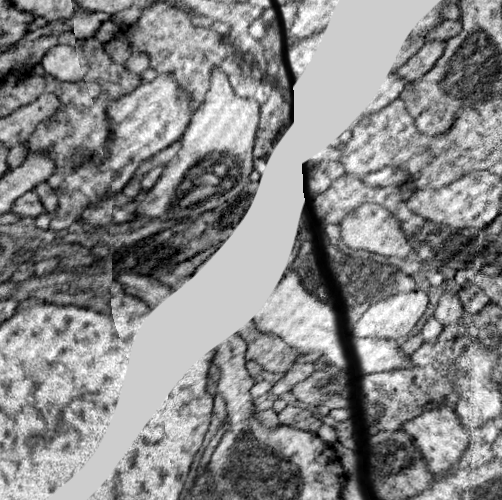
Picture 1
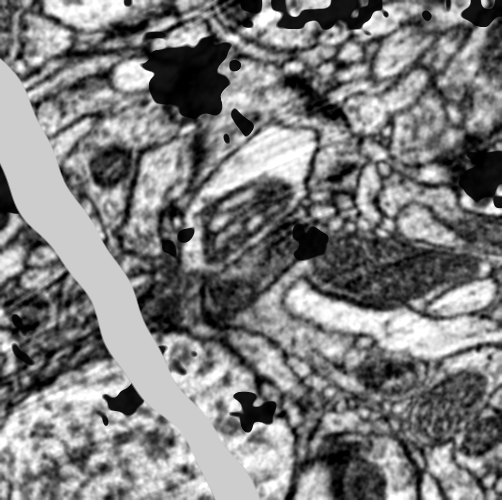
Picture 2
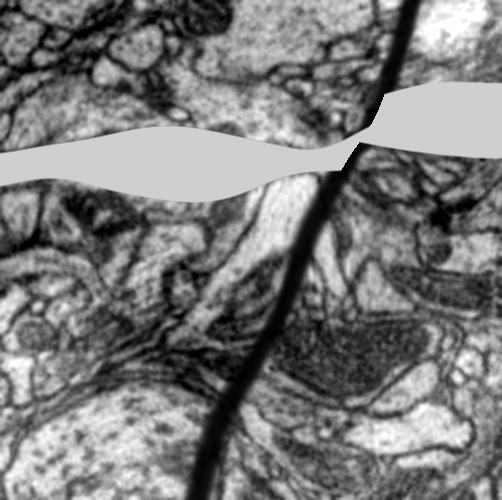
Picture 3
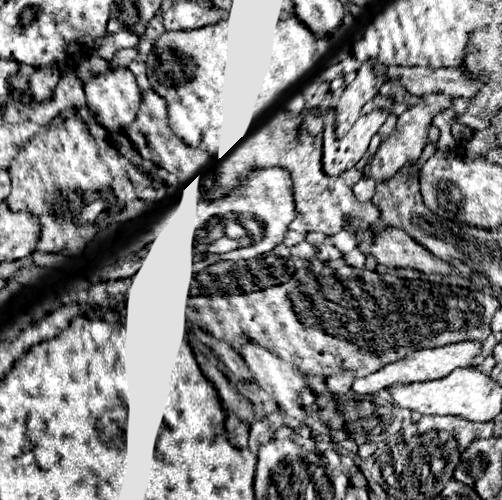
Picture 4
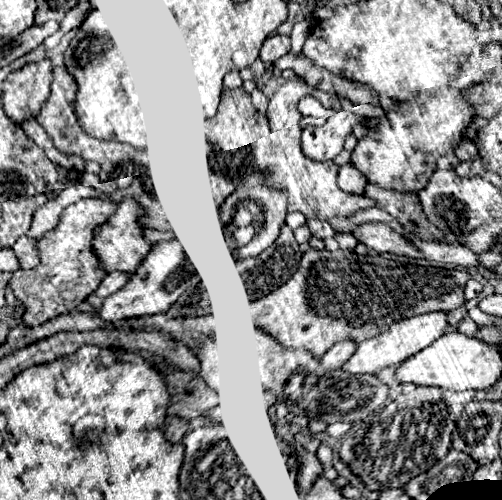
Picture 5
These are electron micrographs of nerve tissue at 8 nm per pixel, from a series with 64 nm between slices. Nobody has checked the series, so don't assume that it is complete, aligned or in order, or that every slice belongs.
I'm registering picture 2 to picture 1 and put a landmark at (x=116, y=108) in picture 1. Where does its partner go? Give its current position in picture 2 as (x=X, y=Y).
(x=152, y=160)

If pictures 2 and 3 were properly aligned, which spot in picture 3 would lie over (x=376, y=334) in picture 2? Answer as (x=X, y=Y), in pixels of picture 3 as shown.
(x=326, y=425)

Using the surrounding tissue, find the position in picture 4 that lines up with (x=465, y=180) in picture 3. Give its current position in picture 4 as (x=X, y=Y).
(x=456, y=107)

